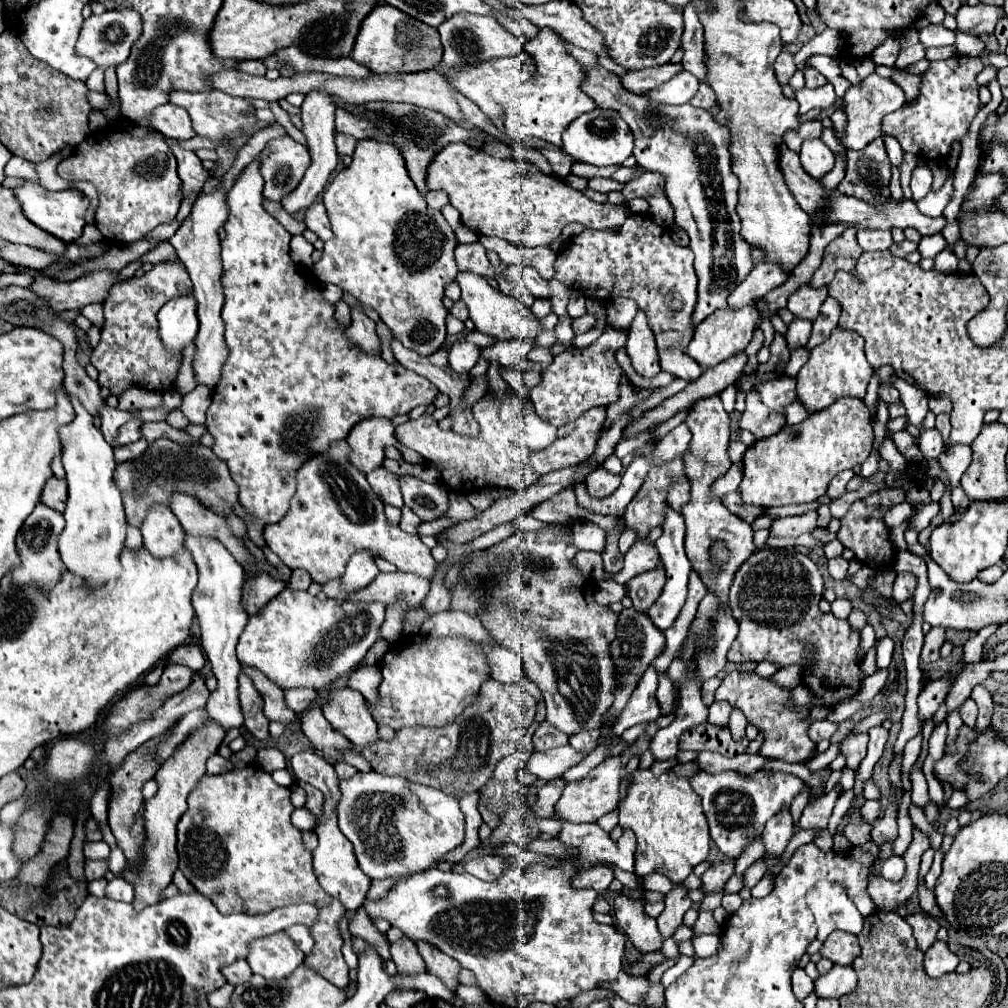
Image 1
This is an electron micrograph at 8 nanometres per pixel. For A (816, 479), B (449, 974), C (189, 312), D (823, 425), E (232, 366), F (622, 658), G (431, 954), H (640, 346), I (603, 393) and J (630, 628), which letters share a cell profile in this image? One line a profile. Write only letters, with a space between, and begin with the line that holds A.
A D
B G
C
E
F J
H
I

